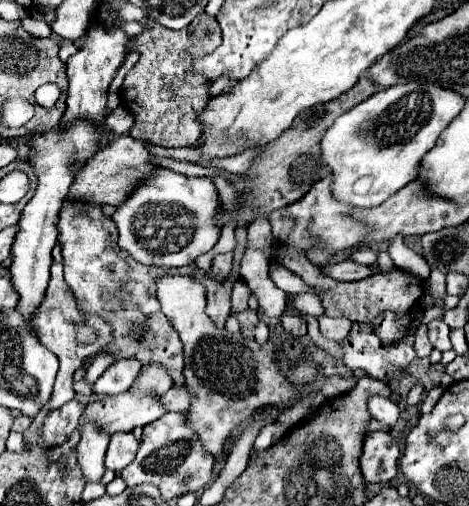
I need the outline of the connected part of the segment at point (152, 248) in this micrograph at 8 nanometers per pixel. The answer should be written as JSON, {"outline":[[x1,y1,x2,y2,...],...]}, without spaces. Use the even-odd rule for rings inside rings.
{"outline":[[155,168,151,176,147,176,135,190,129,194,129,198,117,206,111,220,117,224,119,230,119,246,127,250,137,262,141,264,155,264,155,266,187,266,197,256,209,252,219,238,219,226,215,224,215,218,219,216,219,196,209,178,189,178,171,170]]}

